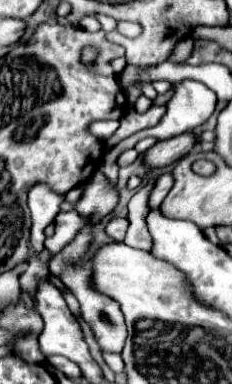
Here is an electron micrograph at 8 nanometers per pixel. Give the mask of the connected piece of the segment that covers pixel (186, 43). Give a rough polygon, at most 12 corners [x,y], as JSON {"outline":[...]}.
{"outline":[[190,38],[176,46],[170,62],[184,63],[190,56],[194,44]]}

